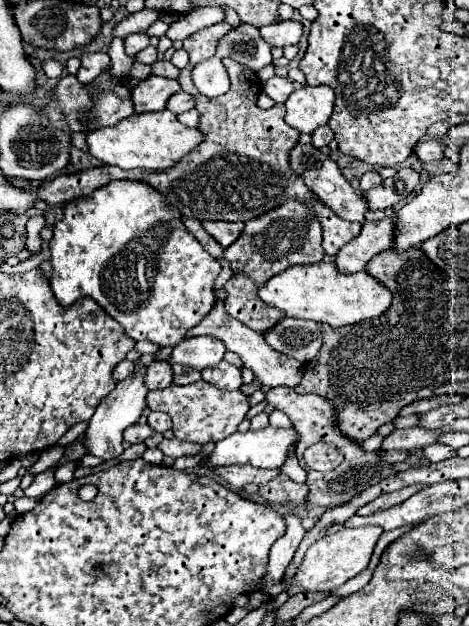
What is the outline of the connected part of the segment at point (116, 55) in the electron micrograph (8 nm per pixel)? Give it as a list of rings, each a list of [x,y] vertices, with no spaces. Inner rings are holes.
[[[113,38],[112,46],[110,46],[110,52],[108,54],[110,54],[111,75],[113,78],[120,80],[124,76],[129,75],[134,60],[130,56],[126,56],[124,42],[120,38]]]

